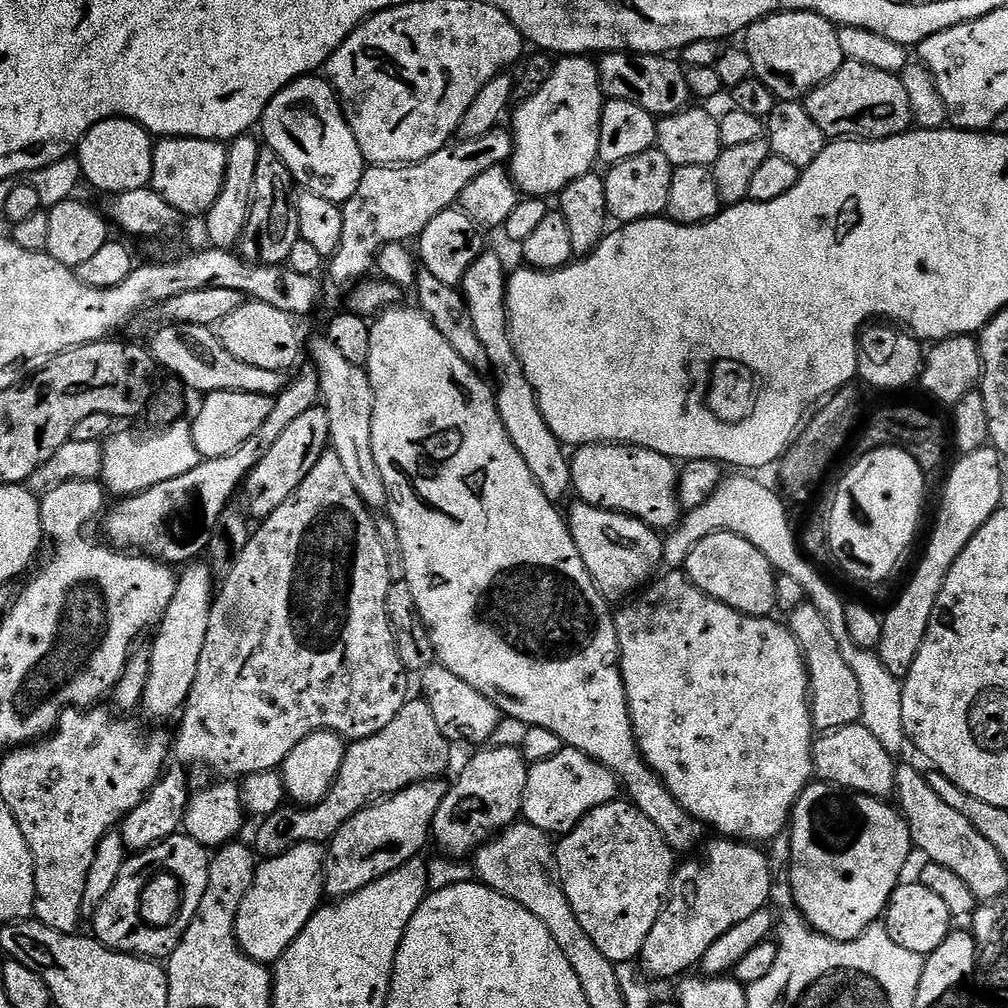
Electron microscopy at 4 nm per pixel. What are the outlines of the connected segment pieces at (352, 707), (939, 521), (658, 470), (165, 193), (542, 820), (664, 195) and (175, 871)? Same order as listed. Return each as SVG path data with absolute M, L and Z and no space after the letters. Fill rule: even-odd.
M331 450L324 452L322 458L302 478L302 486L274 510L274 514L263 517L260 529L251 533L245 549L237 556L230 576L219 585L210 610L210 630L206 630L206 646L202 646L202 659L198 661L198 675L194 677L194 686L190 690L188 700L184 703L182 715L179 717L180 729L174 732L174 756L186 763L205 760L220 778L243 778L259 772L271 772L283 765L284 759L302 742L302 738L310 738L315 732L336 732L345 741L362 740L378 734L395 718L398 710L410 699L408 692L409 673L402 666L402 658L398 658L398 650L394 642L394 634L390 626L390 618L386 610L388 592L393 586L392 575L386 562L386 550L378 538L376 522L369 505L360 499L358 490L350 483L350 478L338 458Z
M985 446L973 452L965 452L959 459L944 484L944 497L940 500L940 513L936 516L928 549L920 565L913 570L896 605L882 616L884 625L878 655L882 666L886 666L890 674L901 678L910 674L910 666L914 666L914 658L918 658L918 650L926 638L928 623L938 602L938 594L942 594L946 574L950 574L950 566L954 566L958 554L966 550L970 538L974 538L974 534L978 534L984 523L1002 507L1000 499L1004 496L1004 476L1000 473L1000 453L991 446Z
M581 444L573 452L576 453L570 456L572 492L580 495L577 496L579 503L633 516L657 530L671 530L680 523L682 509L680 495L676 493L678 468L669 456L633 444Z
M185 136L161 139L152 149L152 183L150 187L181 217L203 217L214 206L226 178L227 147L219 140L199 140Z
M565 746L561 752L554 754L554 758L546 758L546 762L529 767L522 816L538 830L563 834L571 830L587 812L609 804L617 796L618 781L611 770L577 748Z
M654 147L642 154L634 154L634 158L626 158L626 162L611 165L603 173L606 186L606 206L609 217L621 225L633 224L639 220L649 220L652 216L663 217L668 211L670 202L670 178L673 174L670 158Z
M186 834L171 836L169 840L155 844L144 852L129 855L128 861L122 866L122 874L118 874L118 882L114 882L114 890L110 890L110 894L106 894L106 898L96 907L95 939L115 952L145 958L167 958L190 926L198 910L198 902L202 902L202 894L206 894L209 859L209 849ZM163 872L169 872L176 879L172 888L176 892L184 891L184 897L173 904L164 920L154 920L144 913L144 895L155 882L156 876Z

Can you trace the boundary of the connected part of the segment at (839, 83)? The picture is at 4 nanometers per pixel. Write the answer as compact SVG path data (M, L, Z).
M845 60L843 66L825 82L809 92L803 101L806 114L814 118L818 130L825 138L832 140L885 140L901 136L913 127L910 97L906 95L906 86L902 86L899 75L886 70L874 70L874 66L862 66L862 62Z

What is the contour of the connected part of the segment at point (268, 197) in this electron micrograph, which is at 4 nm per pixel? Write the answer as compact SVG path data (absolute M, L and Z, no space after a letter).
M261 147L258 171L254 173L254 190L250 214L238 241L238 255L252 264L287 265L294 242L300 240L300 227L294 203L294 181L290 170L270 147Z

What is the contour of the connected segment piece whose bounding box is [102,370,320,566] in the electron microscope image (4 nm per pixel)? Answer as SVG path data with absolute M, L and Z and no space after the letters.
M307 371L297 380L293 379L273 399L266 422L262 422L262 426L258 426L258 430L254 430L254 434L250 434L250 438L246 438L246 442L242 442L236 452L201 459L200 464L190 470L190 474L182 474L182 478L170 478L170 482L150 486L150 490L135 492L133 496L125 496L116 502L113 508L111 505L102 520L104 532L108 535L107 543L117 550L131 550L136 554L151 556L169 566L184 566L203 557L215 523L228 504L233 503L235 496L232 495L241 491L248 473L254 470L259 460L270 454L270 446L282 438L294 418L317 407L320 382L315 371Z

